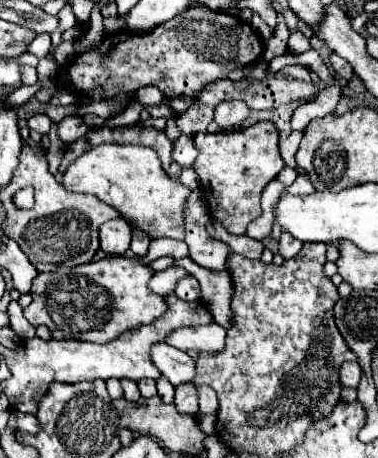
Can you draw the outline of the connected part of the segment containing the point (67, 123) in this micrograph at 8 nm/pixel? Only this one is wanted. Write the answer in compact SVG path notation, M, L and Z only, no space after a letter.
M65 117L61 119L57 125L57 135L63 143L73 143L73 139L79 139L81 135L85 135L89 131L89 127L83 123L81 117Z

